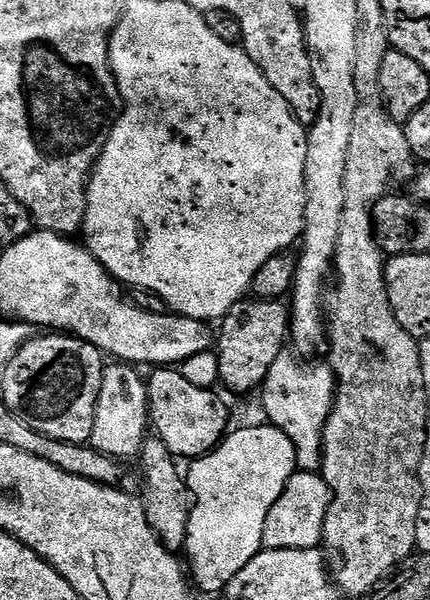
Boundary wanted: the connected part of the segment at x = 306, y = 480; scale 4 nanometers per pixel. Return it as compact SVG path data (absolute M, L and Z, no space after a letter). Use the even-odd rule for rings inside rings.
M295 471L294 477L284 486L280 498L268 510L268 522L264 526L263 549L296 550L316 548L323 543L324 526L330 509L330 487L317 472Z

